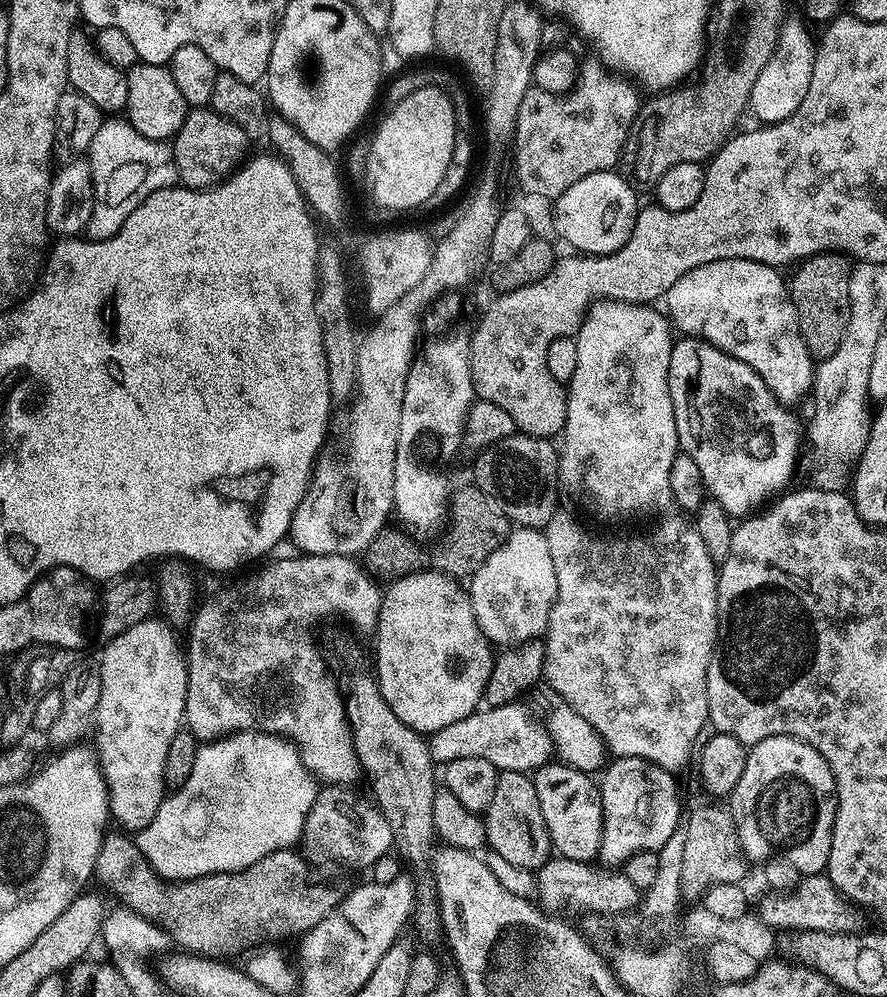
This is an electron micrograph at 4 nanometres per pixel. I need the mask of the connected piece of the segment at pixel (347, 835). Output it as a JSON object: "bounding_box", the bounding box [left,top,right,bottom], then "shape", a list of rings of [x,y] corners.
{"bounding_box":[298,786,393,869],"shape":[[[324,786],[317,791],[314,806],[304,823],[304,835],[298,844],[309,864],[345,864],[348,868],[371,869],[378,858],[393,851],[390,822],[381,814],[375,803],[363,800],[348,786]]]}

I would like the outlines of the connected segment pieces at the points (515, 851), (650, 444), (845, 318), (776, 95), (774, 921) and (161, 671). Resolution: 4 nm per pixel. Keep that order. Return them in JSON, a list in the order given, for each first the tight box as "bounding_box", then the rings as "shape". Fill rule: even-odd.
[{"bounding_box":[483,772,553,869],"shape":[[[500,772],[494,786],[494,802],[483,813],[487,847],[502,854],[513,866],[538,869],[546,858],[553,855],[552,839],[542,818],[542,806],[538,806],[538,794],[534,790],[531,775],[522,772]]]},{"bounding_box":[562,300,680,514],"shape":[[[621,300],[593,303],[574,337],[578,346],[578,366],[574,378],[566,385],[568,405],[562,433],[563,459],[583,486],[588,487],[588,492],[596,497],[596,502],[612,500],[612,508],[620,508],[627,514],[660,512],[663,508],[671,509],[674,504],[670,466],[674,466],[680,446],[668,385],[674,335],[669,317],[654,309],[647,304],[627,304]]]},{"bounding_box":[790,252,852,362],"shape":[[[822,252],[818,256],[807,257],[796,270],[792,280],[790,276],[790,291],[798,314],[800,336],[806,342],[806,350],[811,354],[813,361],[819,362],[830,358],[830,354],[838,350],[852,317],[848,297],[850,260],[838,252]]]},{"bounding_box":[749,17,816,125],"shape":[[[787,17],[777,33],[775,50],[762,68],[758,79],[754,82],[749,100],[749,111],[759,119],[759,123],[770,125],[786,118],[796,112],[802,104],[810,88],[810,79],[814,70],[816,57],[816,40],[809,30],[796,18]]]},{"bounding_box":[758,874,865,933],"shape":[[[808,874],[801,879],[799,885],[793,891],[787,894],[773,895],[773,900],[768,900],[758,909],[758,915],[761,920],[773,930],[793,930],[796,932],[850,932],[859,933],[865,927],[864,916],[859,907],[852,902],[847,896],[838,891],[834,882],[830,882],[827,874]]]},{"bounding_box":[94,618,188,830],"shape":[[[147,618],[137,625],[126,630],[125,633],[118,635],[112,641],[103,645],[104,653],[98,659],[98,667],[100,677],[102,678],[102,698],[98,698],[98,710],[94,721],[94,737],[96,736],[96,744],[94,743],[94,751],[100,766],[100,772],[104,776],[104,781],[108,784],[108,807],[110,816],[113,821],[116,820],[121,824],[124,830],[139,830],[145,828],[146,825],[154,818],[154,814],[158,814],[158,806],[164,801],[166,795],[166,785],[164,783],[164,771],[166,770],[166,753],[170,742],[174,739],[174,734],[178,734],[182,730],[185,723],[184,707],[186,706],[186,694],[188,693],[188,661],[186,659],[185,649],[176,641],[177,633],[171,624],[163,619]]]}]

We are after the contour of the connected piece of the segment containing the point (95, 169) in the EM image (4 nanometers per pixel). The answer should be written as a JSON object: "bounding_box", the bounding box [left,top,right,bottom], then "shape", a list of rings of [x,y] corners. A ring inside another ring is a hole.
{"bounding_box":[86,118,178,240],"shape":[[[124,118],[105,119],[98,134],[94,134],[94,142],[90,142],[86,159],[92,167],[94,190],[96,191],[94,210],[86,229],[86,236],[89,240],[105,240],[118,234],[122,230],[126,218],[130,218],[130,214],[134,214],[134,210],[138,210],[138,206],[142,206],[142,202],[146,202],[146,198],[150,198],[150,194],[163,188],[173,187],[178,180],[171,147],[165,141],[151,140],[146,138],[146,134],[138,134],[138,130],[134,130],[134,126]]]}

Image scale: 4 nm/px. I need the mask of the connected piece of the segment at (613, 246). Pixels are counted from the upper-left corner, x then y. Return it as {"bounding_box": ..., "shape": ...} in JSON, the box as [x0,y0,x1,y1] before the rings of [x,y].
{"bounding_box":[555,171,637,256],"shape":[[[619,171],[595,172],[570,186],[562,195],[555,197],[556,204],[556,232],[569,244],[569,249],[580,254],[589,256],[608,256],[616,252],[628,241],[630,234],[636,225],[636,204],[637,189]]]}

